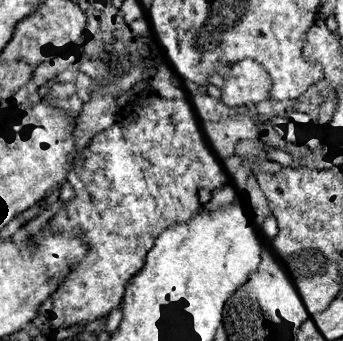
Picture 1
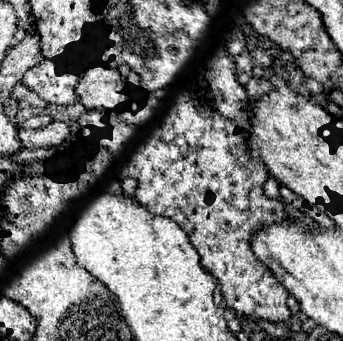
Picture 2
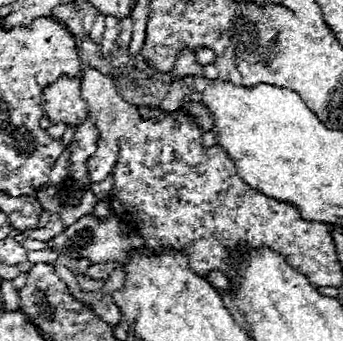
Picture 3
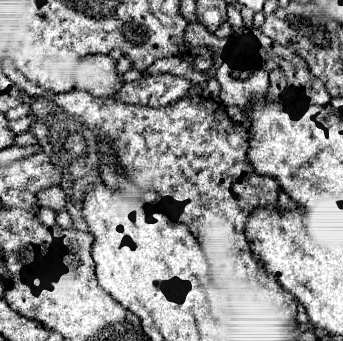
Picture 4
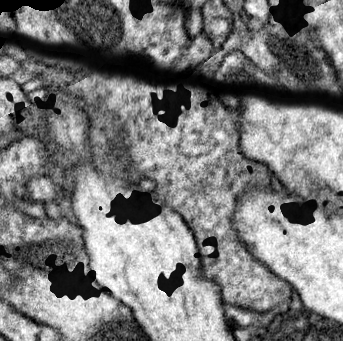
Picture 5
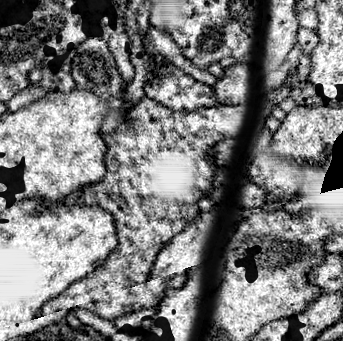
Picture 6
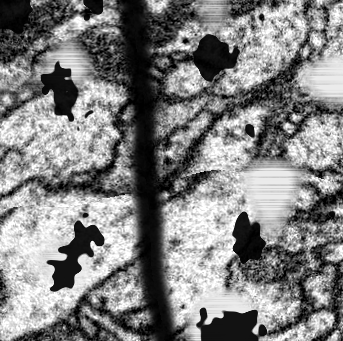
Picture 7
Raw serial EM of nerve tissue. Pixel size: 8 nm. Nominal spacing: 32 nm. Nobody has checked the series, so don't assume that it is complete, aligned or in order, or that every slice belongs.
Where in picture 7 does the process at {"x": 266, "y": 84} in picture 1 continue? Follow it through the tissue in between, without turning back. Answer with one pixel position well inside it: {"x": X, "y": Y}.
{"x": 185, "y": 80}

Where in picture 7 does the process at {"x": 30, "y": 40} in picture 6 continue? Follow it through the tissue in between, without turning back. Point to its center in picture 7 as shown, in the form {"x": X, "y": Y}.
{"x": 38, "y": 15}

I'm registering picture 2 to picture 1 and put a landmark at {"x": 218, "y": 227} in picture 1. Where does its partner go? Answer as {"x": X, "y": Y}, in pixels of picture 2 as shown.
{"x": 117, "y": 219}

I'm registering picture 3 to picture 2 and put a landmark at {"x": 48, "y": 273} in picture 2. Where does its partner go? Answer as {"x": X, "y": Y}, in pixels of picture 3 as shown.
{"x": 300, "y": 61}

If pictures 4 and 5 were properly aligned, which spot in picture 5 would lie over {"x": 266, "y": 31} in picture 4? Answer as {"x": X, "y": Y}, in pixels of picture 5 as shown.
{"x": 250, "y": 54}

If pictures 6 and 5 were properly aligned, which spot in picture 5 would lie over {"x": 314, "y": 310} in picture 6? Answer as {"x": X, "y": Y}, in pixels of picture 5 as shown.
{"x": 13, "y": 315}

